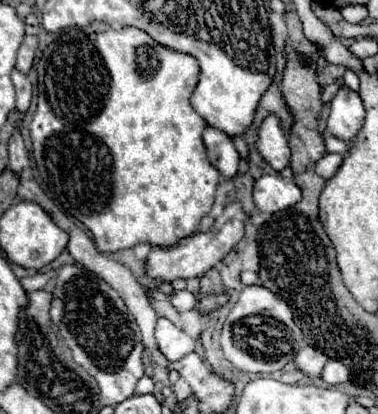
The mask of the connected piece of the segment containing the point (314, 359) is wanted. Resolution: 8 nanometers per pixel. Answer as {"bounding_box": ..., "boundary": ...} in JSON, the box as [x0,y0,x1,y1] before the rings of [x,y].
{"bounding_box":[294,345,328,379],"boundary":[[[306,345],[306,347],[304,347],[300,353],[296,353],[296,357],[294,357],[296,367],[298,367],[304,375],[308,375],[308,377],[312,377],[312,379],[322,375],[322,369],[324,369],[326,361],[328,361],[328,357],[324,357],[324,353],[320,353],[318,349],[312,349],[310,345]]]}

